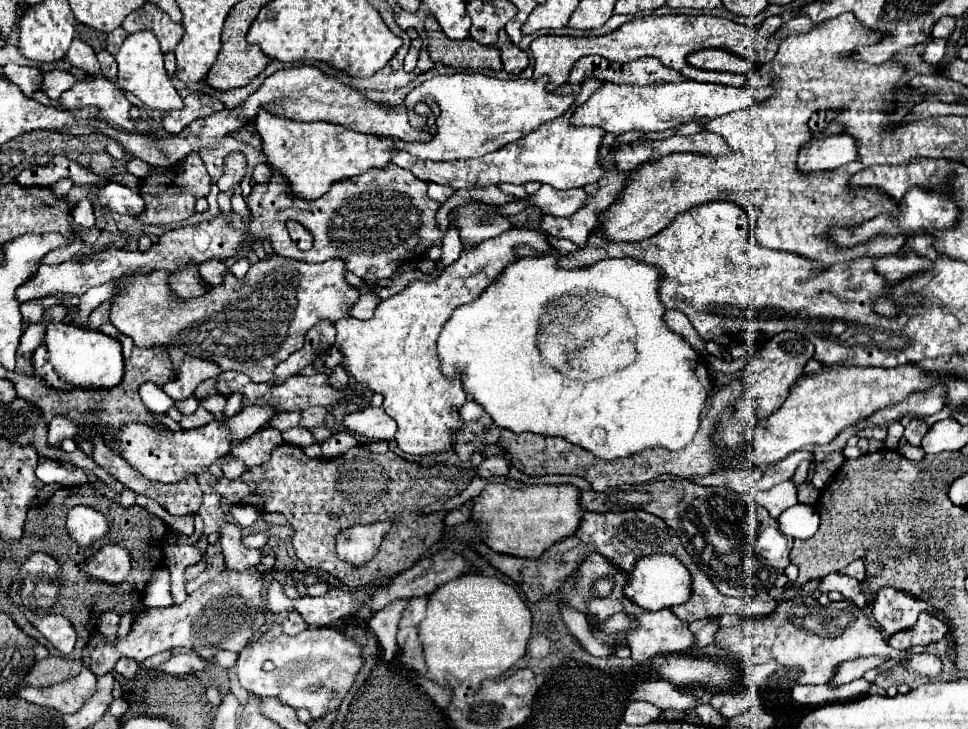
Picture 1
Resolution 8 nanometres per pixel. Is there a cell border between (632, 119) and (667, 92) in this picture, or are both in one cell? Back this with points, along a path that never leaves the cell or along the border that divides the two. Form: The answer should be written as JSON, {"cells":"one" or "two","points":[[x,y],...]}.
{"cells":"one","points":[[652,106]]}

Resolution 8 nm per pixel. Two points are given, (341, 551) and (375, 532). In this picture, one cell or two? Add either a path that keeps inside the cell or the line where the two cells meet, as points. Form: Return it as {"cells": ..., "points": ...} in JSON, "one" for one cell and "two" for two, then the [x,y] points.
{"cells":"one","points":[[361,544]]}

